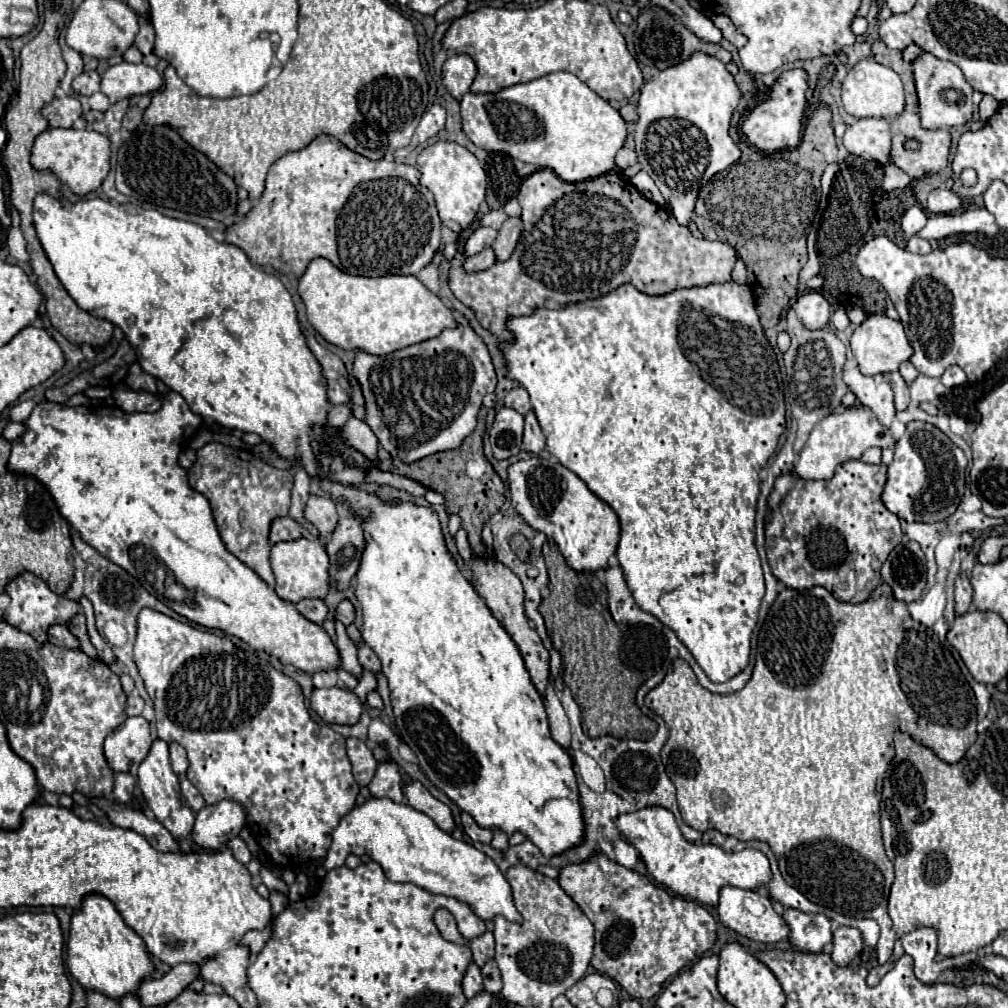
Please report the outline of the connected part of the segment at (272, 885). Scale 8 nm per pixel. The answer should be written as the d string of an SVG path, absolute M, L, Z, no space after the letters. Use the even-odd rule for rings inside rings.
M262 867L262 869L260 869L260 879L262 879L262 883L264 883L268 889L276 889L276 891L282 891L282 893L288 895L288 885L282 883L268 867Z

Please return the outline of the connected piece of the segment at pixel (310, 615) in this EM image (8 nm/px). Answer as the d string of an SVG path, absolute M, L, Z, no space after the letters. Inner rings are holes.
M302 599L296 603L296 609L316 625L322 625L322 621L328 615L328 607L324 605L322 599Z

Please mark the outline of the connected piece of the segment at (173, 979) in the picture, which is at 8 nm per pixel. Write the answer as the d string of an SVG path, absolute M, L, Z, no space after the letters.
M180 963L174 965L162 979L142 983L138 997L142 1005L160 1005L176 999L192 981L200 977L202 963Z

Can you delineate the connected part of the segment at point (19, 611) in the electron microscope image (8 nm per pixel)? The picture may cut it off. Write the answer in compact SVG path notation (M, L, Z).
M20 573L6 585L6 595L10 595L10 605L4 611L4 621L8 621L12 627L32 635L38 643L48 643L48 627L52 625L66 625L78 611L80 603L76 599L68 599L64 595L56 595L50 591L50 587L36 577L34 573Z

